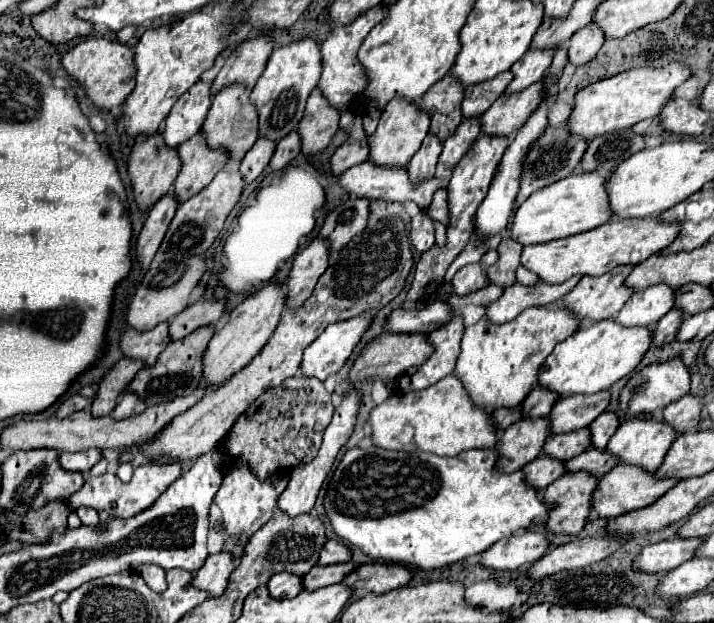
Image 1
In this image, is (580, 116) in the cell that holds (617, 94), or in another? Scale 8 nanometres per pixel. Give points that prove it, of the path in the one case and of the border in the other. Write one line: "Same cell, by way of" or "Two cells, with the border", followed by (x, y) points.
Same cell, by way of (600, 100)

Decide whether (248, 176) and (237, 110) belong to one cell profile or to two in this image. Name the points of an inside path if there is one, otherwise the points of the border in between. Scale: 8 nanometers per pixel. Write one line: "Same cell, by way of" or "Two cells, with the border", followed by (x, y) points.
Two cells, with the border (238, 163), (244, 159), (246, 152), (248, 152), (248, 150), (250, 150), (250, 148), (254, 146), (256, 140), (259, 137)

